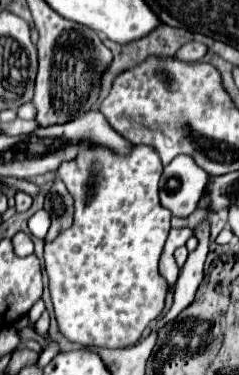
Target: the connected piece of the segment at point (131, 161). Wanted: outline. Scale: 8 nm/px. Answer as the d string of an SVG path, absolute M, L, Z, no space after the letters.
M91 145L81 149L73 161L61 163L57 175L75 199L75 219L73 225L53 241L45 241L45 269L55 317L61 333L69 341L123 349L135 345L143 329L161 317L169 285L159 275L157 263L171 229L171 213L161 209L157 201L157 181L161 173L159 153L149 145L131 145L127 155L119 155L103 145Z

